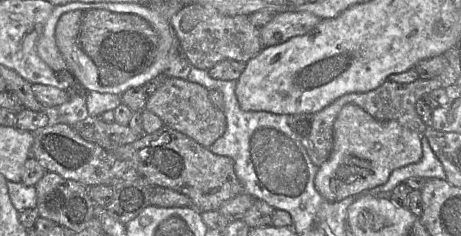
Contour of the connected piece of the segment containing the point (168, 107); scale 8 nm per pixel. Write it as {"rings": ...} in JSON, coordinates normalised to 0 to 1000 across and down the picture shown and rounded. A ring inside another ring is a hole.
{"rings":[[[367,326],[332,398],[321,403],[315,462],[341,487],[356,530],[384,551],[451,627],[490,555],[490,496],[453,419],[451,377],[403,335]]]}

